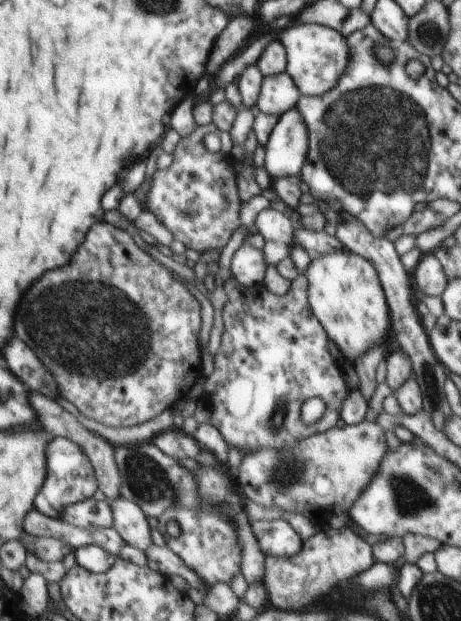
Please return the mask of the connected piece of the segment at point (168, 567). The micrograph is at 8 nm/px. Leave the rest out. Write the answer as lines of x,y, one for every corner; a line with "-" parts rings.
153,545
145,552
149,560
148,566
159,573
167,575
180,575
189,583
191,588
198,590
210,589
207,584
202,582
202,579
188,568
186,563
172,549

